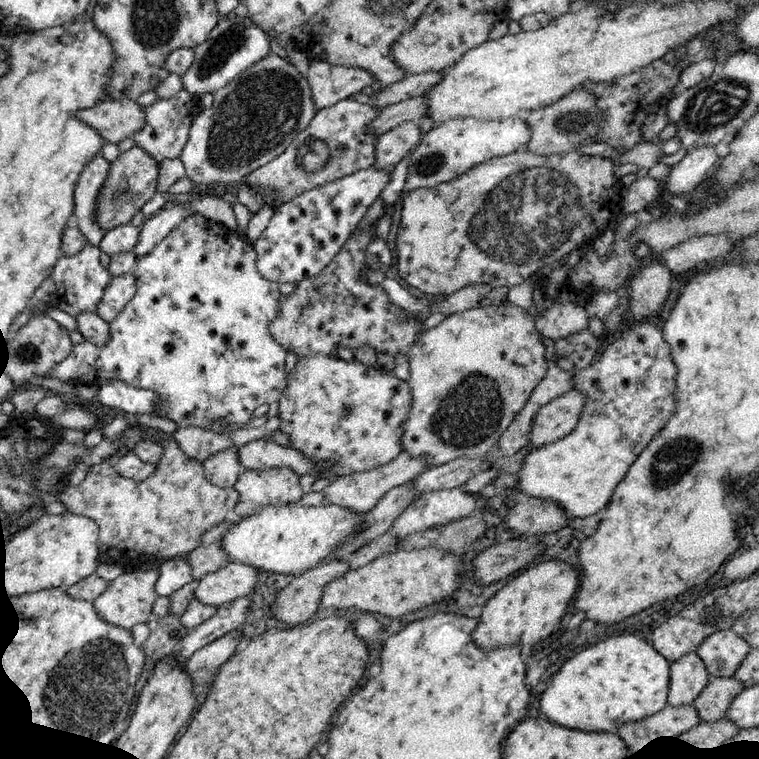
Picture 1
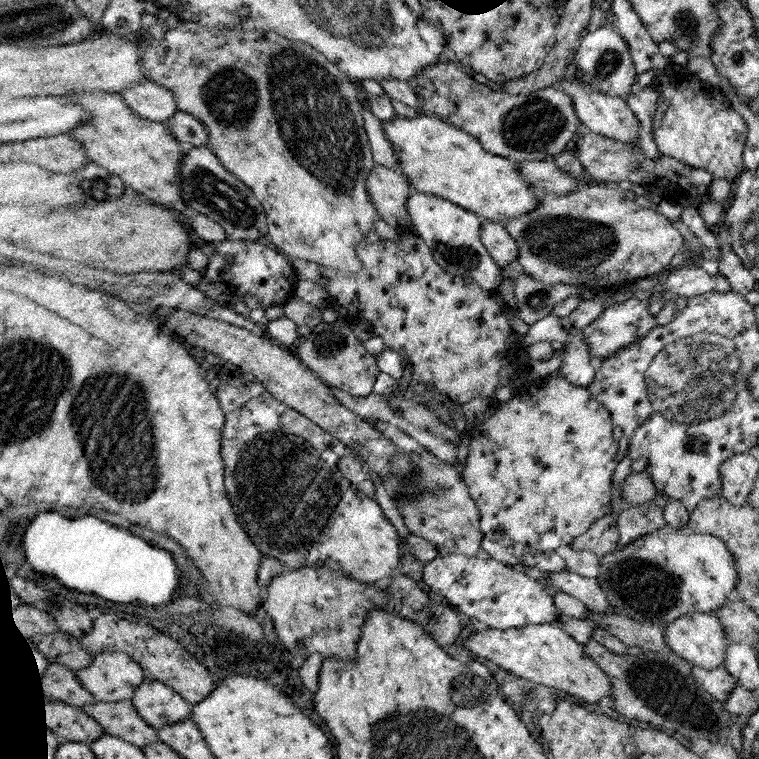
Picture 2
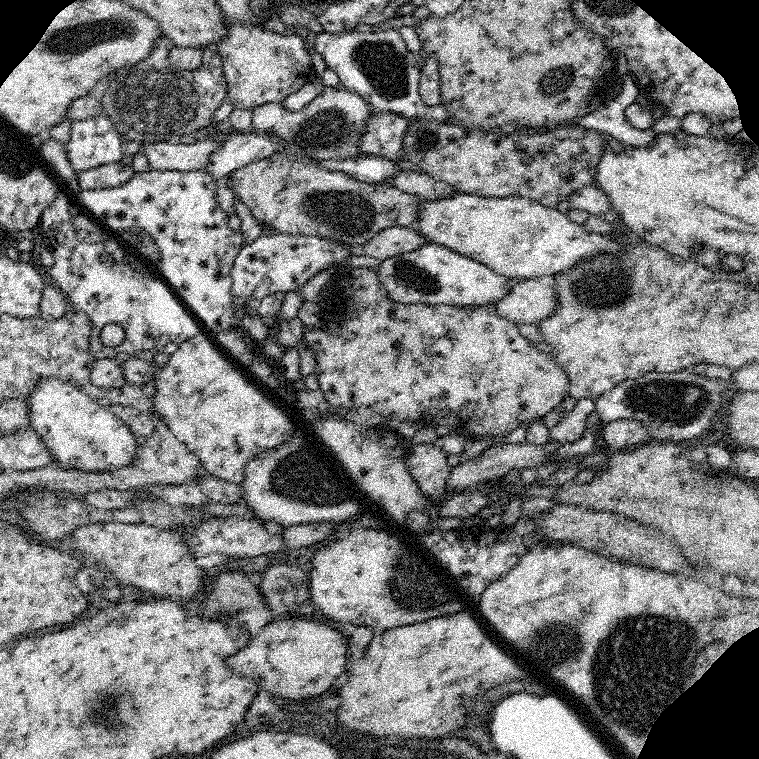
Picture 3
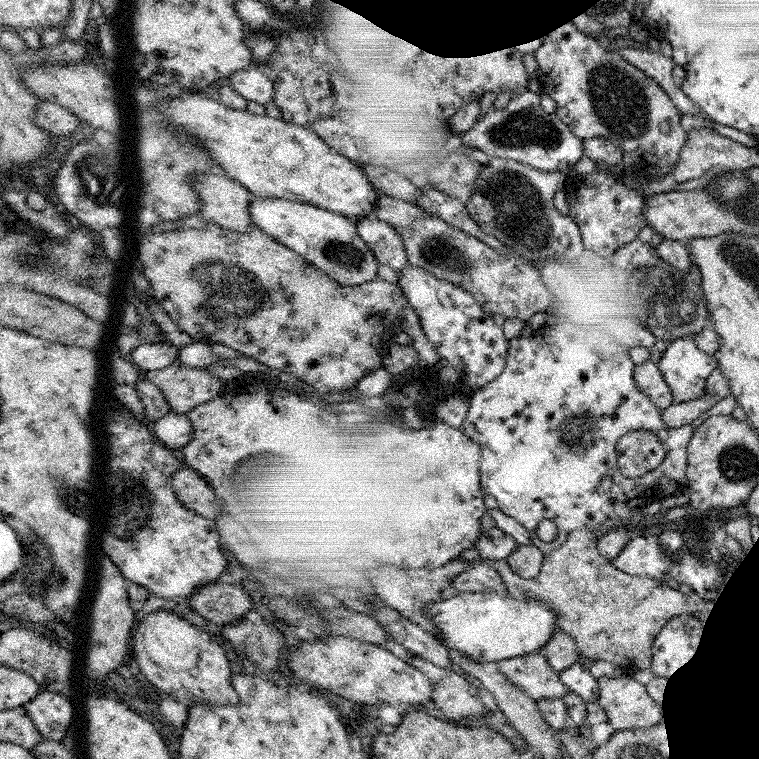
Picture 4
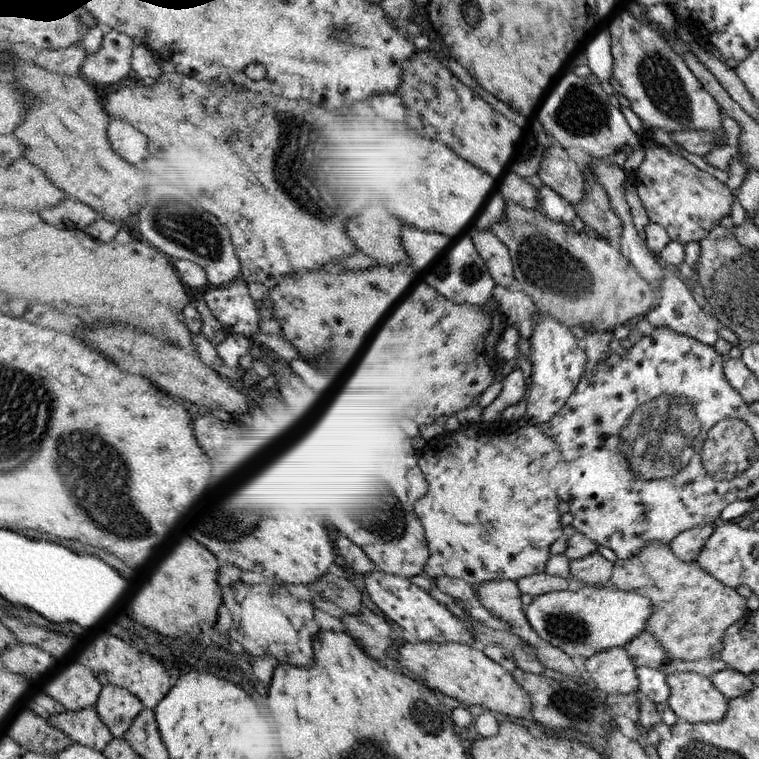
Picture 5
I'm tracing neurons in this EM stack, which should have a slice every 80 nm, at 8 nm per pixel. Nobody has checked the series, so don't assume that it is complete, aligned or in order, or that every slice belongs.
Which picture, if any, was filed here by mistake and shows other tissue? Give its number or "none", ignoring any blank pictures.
none

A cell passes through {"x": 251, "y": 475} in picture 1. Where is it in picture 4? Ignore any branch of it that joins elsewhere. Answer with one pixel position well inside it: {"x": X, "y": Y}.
{"x": 481, "y": 578}

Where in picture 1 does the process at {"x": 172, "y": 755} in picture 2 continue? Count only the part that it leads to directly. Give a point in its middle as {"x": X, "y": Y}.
{"x": 710, "y": 704}

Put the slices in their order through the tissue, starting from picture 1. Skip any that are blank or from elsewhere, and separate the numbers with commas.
1, 4, 3, 5, 2

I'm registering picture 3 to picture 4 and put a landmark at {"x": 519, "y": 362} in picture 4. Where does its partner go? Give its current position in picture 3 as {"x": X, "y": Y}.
{"x": 225, "y": 245}

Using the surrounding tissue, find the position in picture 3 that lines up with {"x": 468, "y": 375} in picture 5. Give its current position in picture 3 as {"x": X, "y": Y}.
{"x": 324, "y": 334}

